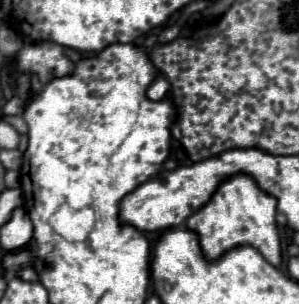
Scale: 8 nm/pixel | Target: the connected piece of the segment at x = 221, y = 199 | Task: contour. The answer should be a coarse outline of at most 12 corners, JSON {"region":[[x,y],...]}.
{"region":[[250,175],[186,219],[206,259],[252,245],[278,267],[276,199]]}

